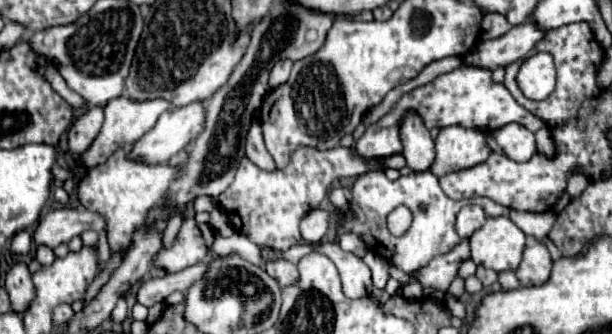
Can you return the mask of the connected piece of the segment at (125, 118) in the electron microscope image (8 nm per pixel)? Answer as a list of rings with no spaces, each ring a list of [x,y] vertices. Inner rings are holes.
[[[114,98],[106,104],[104,108],[104,124],[102,130],[98,132],[98,136],[94,138],[94,142],[90,144],[90,150],[86,150],[86,154],[82,154],[82,158],[76,160],[76,164],[84,166],[84,168],[94,168],[100,162],[104,162],[114,150],[118,150],[124,144],[134,144],[142,134],[146,134],[158,120],[158,116],[162,112],[166,112],[170,108],[170,102],[166,100],[146,100],[146,102],[132,102],[128,98]]]

